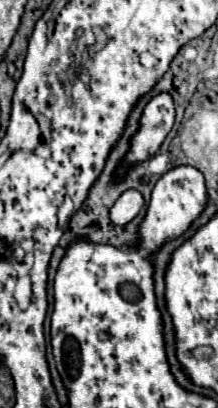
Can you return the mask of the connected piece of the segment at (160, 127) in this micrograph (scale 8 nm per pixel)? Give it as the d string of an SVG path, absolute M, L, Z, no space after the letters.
M161 93L149 101L141 117L141 127L137 135L131 139L131 151L127 153L121 167L133 167L149 159L151 153L159 149L175 121L175 109L171 103L173 101L171 97L167 97L167 93Z

